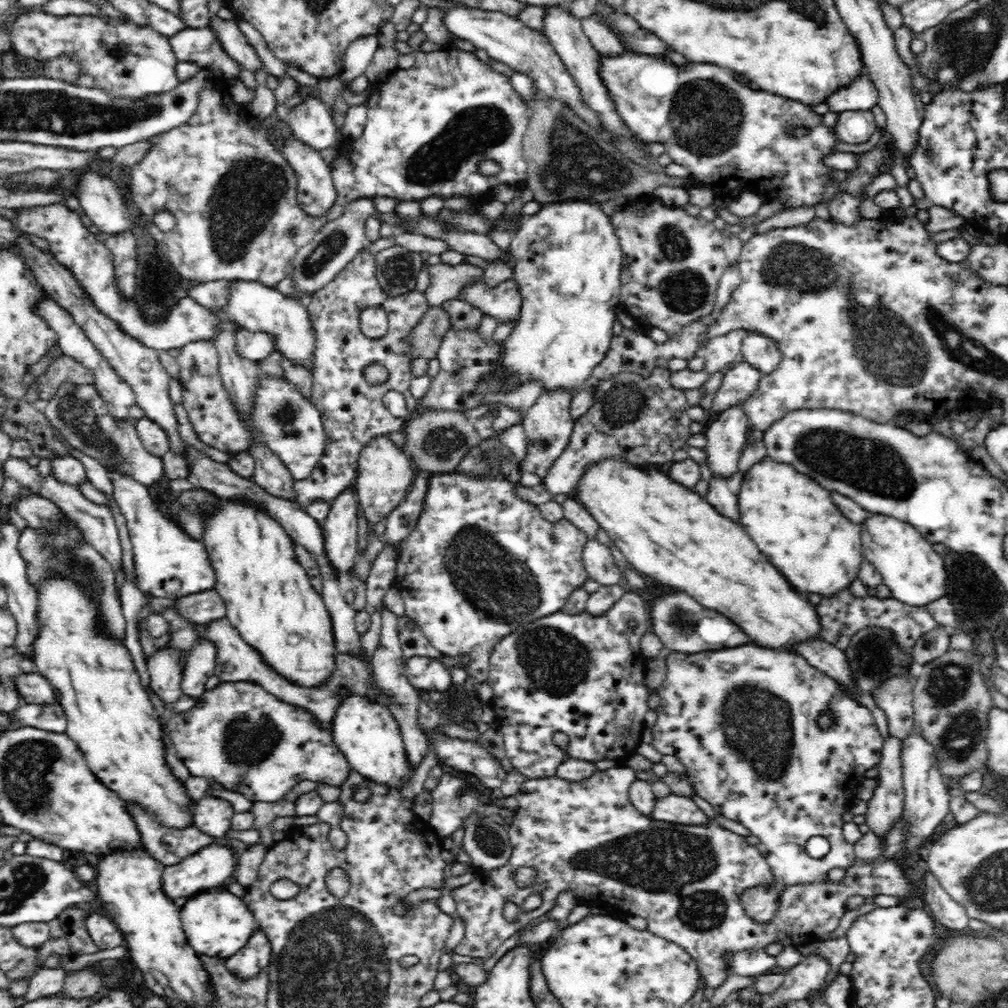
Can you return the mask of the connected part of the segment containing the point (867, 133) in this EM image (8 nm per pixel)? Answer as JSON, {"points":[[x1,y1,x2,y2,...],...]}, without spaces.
{"points":[[844,109,836,113,830,131,839,140,858,144,868,140,877,129,871,109]]}

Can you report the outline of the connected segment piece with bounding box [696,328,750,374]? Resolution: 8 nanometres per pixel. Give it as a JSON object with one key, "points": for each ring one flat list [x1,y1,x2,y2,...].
{"points":[[732,328,726,334,712,338,708,347,696,355,705,358,705,366,710,374,721,370,724,363,732,360,741,352,743,341,750,332,744,328]]}

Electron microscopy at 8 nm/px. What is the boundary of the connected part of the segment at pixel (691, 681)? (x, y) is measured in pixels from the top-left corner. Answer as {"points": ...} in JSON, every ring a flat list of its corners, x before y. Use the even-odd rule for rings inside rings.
{"points":[[744,643,740,646,720,647,719,649,706,649,699,651,678,651,671,650,665,658,666,678,665,682,656,690,660,697,661,707,658,709,658,722,653,727,654,740,652,745,662,755,674,755,680,758,699,796,709,802,716,811,722,813,726,818,742,823,752,834,760,838,760,848,766,854,770,863,772,876,769,882,750,886,740,892,738,899,744,914,759,923,772,920,780,906,782,906,782,894,788,888,792,888,795,882,808,882,814,879,825,879,828,877,828,870,834,867,844,868,848,866,854,858,853,845,848,844,842,836,841,825,844,824,842,814,849,808,851,802,856,799,856,792,864,779,866,770,875,766,880,758,880,750,883,746,882,732,878,730,878,724,874,720,874,714,870,708,862,706,853,700,842,688,838,686,837,680,827,672,819,670,818,667,808,663,806,657,797,653,792,648,768,647,753,643],[828,719,828,723,822,725,821,721],[814,836,823,836,828,842,828,852,814,858,806,850,806,842]]}

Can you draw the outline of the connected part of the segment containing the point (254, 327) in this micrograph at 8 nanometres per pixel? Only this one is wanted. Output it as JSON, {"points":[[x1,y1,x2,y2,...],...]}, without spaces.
{"points":[[240,281,232,288,232,298,226,313,236,319,240,326,252,333,270,337,272,348,286,358,292,366,314,369,314,356,319,346,319,332,304,299,282,293,278,287,266,286,261,282]]}

